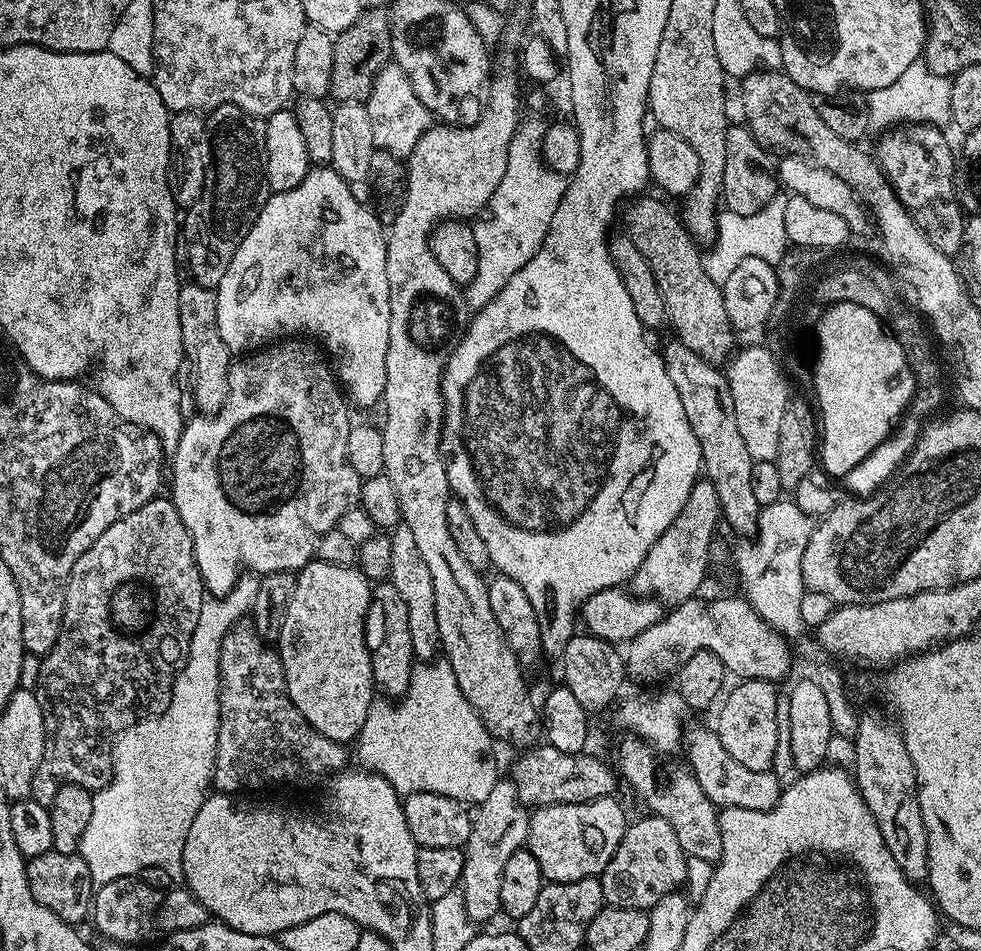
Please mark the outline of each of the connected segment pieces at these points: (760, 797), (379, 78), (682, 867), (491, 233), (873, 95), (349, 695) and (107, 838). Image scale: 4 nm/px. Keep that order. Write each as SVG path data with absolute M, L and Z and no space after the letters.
M709 727L708 729L696 728L687 731L684 754L688 756L687 765L696 781L702 786L703 793L718 808L740 808L768 812L780 801L781 777L772 770L766 772L751 770L735 761L730 757L730 754L726 753L716 732Z
M390 62L376 75L366 103L377 149L393 158L409 156L418 138L422 138L422 134L434 120L428 108L422 106L422 102L418 102L418 94L414 94L410 78L404 73L402 66L395 62Z
M644 814L641 820L627 825L624 837L614 850L610 862L598 879L602 886L605 905L614 908L642 908L649 910L671 892L683 889L688 876L689 857L685 856L674 830L663 818Z
M525 119L516 129L508 147L506 174L502 182L498 182L498 190L494 190L488 207L472 224L474 242L478 246L478 270L463 289L464 300L472 310L485 308L502 286L506 286L506 282L510 282L510 278L534 258L550 230L550 218L554 218L554 210L558 210L558 202L562 202L565 177L552 171L540 154L545 125L536 121L539 119L530 119L534 120Z
M916 61L905 73L900 74L888 87L867 93L868 125L877 132L884 132L905 123L933 124L945 127L951 121L950 94L952 83L944 76L934 74L926 64Z
M313 558L305 568L300 569L296 577L294 594L290 598L289 609L286 610L285 622L282 623L280 637L278 639L278 651L280 653L280 661L284 667L284 677L286 678L286 686L288 687L290 698L294 702L294 706L298 706L302 718L306 718L306 722L310 722L310 726L314 726L314 730L326 734L326 738L330 738L331 740L339 740L341 742L355 741L362 730L362 722L366 722L366 714L374 702L374 696L372 696L372 692L374 693L374 685L372 683L372 655L368 652L366 638L364 637L364 623L366 622L366 614L368 613L368 603L372 601L372 590L373 585L361 574L359 567L346 564L331 564L325 560Z
M244 574L223 598L205 599L202 614L198 614L198 626L194 626L187 657L176 674L172 697L166 710L131 724L121 732L112 750L112 780L92 797L94 811L86 834L82 834L79 855L90 866L93 885L114 882L114 878L136 876L146 866L162 866L166 874L183 877L182 850L186 846L186 834L190 834L190 822L209 795L216 771L216 747L220 729L220 651L224 636L237 622L251 613L258 597L261 577Z

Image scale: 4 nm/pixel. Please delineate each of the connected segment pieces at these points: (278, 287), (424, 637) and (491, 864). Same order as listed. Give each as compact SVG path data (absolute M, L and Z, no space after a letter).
M312 166L309 167L306 178L301 184L294 186L294 190L271 193L258 214L256 224L250 226L250 234L246 234L246 238L242 238L242 246L234 250L234 258L230 258L230 266L226 266L226 274L214 291L218 302L218 334L222 334L222 342L228 347L229 353L248 354L281 338L296 338L301 334L307 334L309 337L317 336L312 338L322 345L341 389L353 401L356 399L362 407L368 408L371 404L379 405L384 399L386 390L386 346L390 338L390 282L386 270L388 242L385 225L380 225L379 218L352 192L355 192L353 185L343 180L335 168Z
M401 526L391 529L390 562L390 582L398 586L398 594L402 594L406 602L406 615L410 621L410 642L414 642L414 657L420 662L431 661L441 651L438 614L434 604L434 578L430 578L430 566L422 562L422 554L418 551L414 534L409 528Z
M497 779L494 790L490 790L486 802L475 809L468 843L464 845L464 865L458 891L462 894L466 914L474 922L492 920L501 911L502 870L510 854L525 847L528 842L529 809L518 798L518 790L511 779Z

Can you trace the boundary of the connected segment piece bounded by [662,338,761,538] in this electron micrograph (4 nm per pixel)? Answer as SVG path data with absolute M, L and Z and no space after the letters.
M672 338L662 348L666 374L682 398L682 410L686 410L686 422L698 438L700 453L704 459L702 472L711 480L714 490L718 490L720 513L725 525L729 524L740 538L755 537L761 506L754 498L754 486L750 483L750 470L753 460L742 434L738 431L738 418L734 418L734 398L730 398L727 375L717 365L706 362L690 346Z

